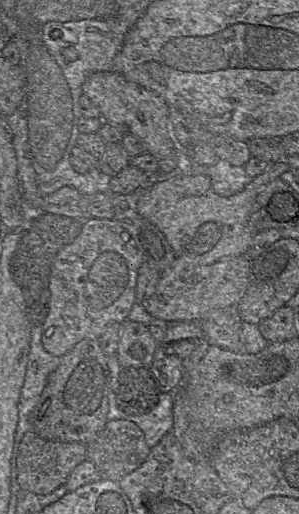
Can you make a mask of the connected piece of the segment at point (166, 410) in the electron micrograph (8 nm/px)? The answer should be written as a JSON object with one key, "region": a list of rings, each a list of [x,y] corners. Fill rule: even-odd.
{"region":[[[113,390],[108,396],[107,419],[125,420],[137,425],[142,431],[146,444],[154,447],[160,439],[172,429],[173,424],[173,393],[161,393],[155,407],[140,416],[128,416],[118,409]]]}

